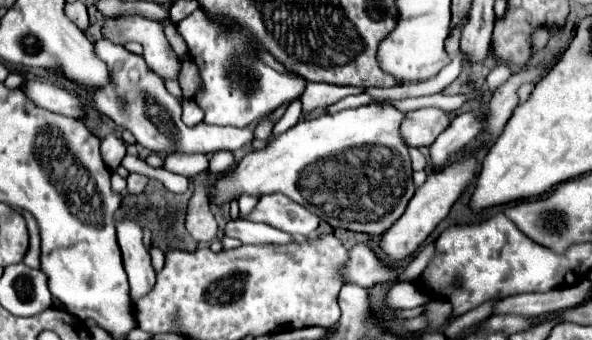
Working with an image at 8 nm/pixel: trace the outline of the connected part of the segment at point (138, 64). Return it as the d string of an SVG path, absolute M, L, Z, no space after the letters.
M97 40L95 50L97 50L97 56L101 60L105 60L107 70L111 74L111 82L103 88L85 86L81 82L73 82L73 84L83 88L91 96L95 108L101 114L109 116L117 126L129 130L141 146L145 146L147 150L157 152L157 154L171 154L171 152L209 154L209 152L219 152L219 150L237 150L253 140L253 132L259 122L263 122L263 120L273 122L273 124L279 122L289 106L289 104L285 104L285 106L273 110L273 114L267 114L265 118L259 118L257 122L253 122L245 128L209 126L209 130L193 130L193 128L185 126L181 120L181 102L183 100L171 96L165 90L163 80L153 70L149 70L143 56L135 56L135 54L127 52L123 46L111 44L109 40Z

